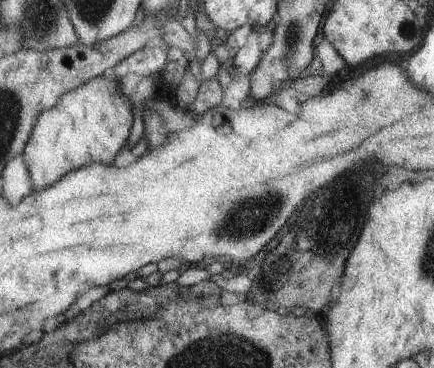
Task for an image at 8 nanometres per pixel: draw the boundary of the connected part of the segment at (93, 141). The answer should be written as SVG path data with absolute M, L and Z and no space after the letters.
M96 77L84 83L79 89L68 91L62 95L56 107L42 111L40 119L36 121L36 128L32 135L32 141L28 143L24 151L26 163L32 173L32 183L34 191L44 191L50 185L54 185L58 179L62 179L66 173L90 165L90 163L112 164L118 152L125 147L125 142L129 135L129 130L133 123L132 105L130 97L124 95L120 89L121 81L118 77L110 81Z

